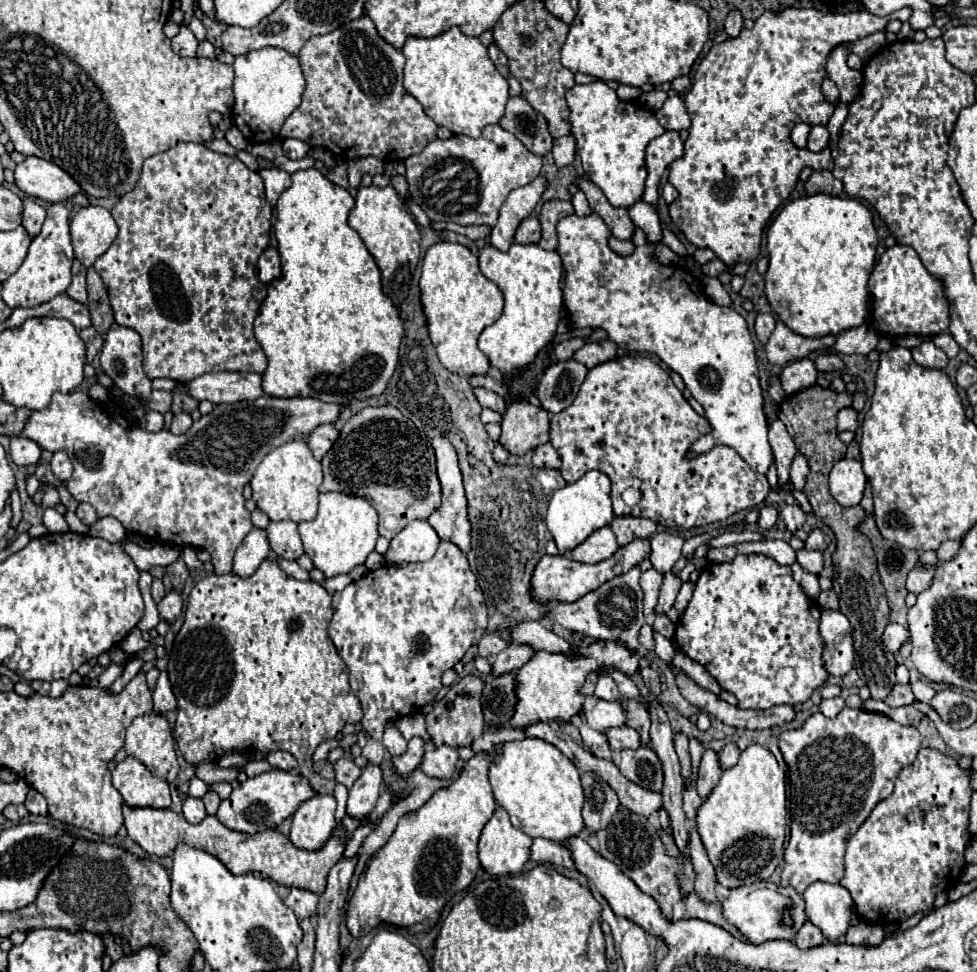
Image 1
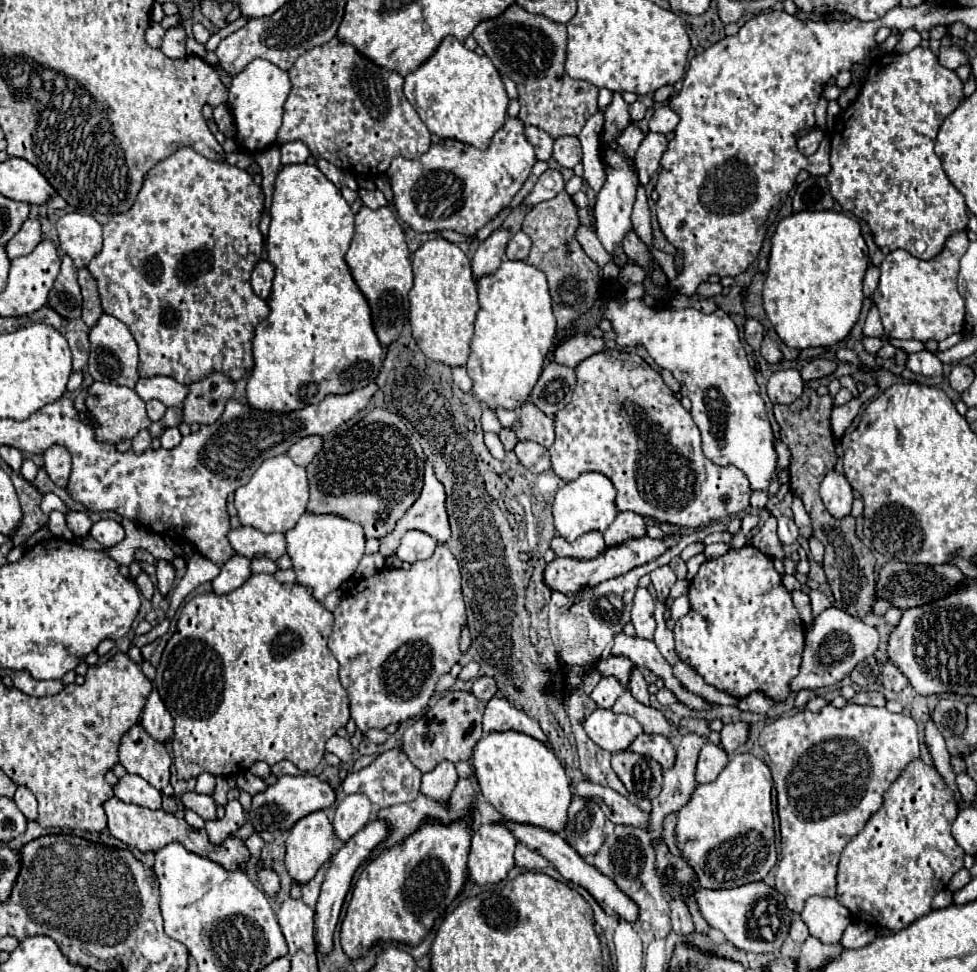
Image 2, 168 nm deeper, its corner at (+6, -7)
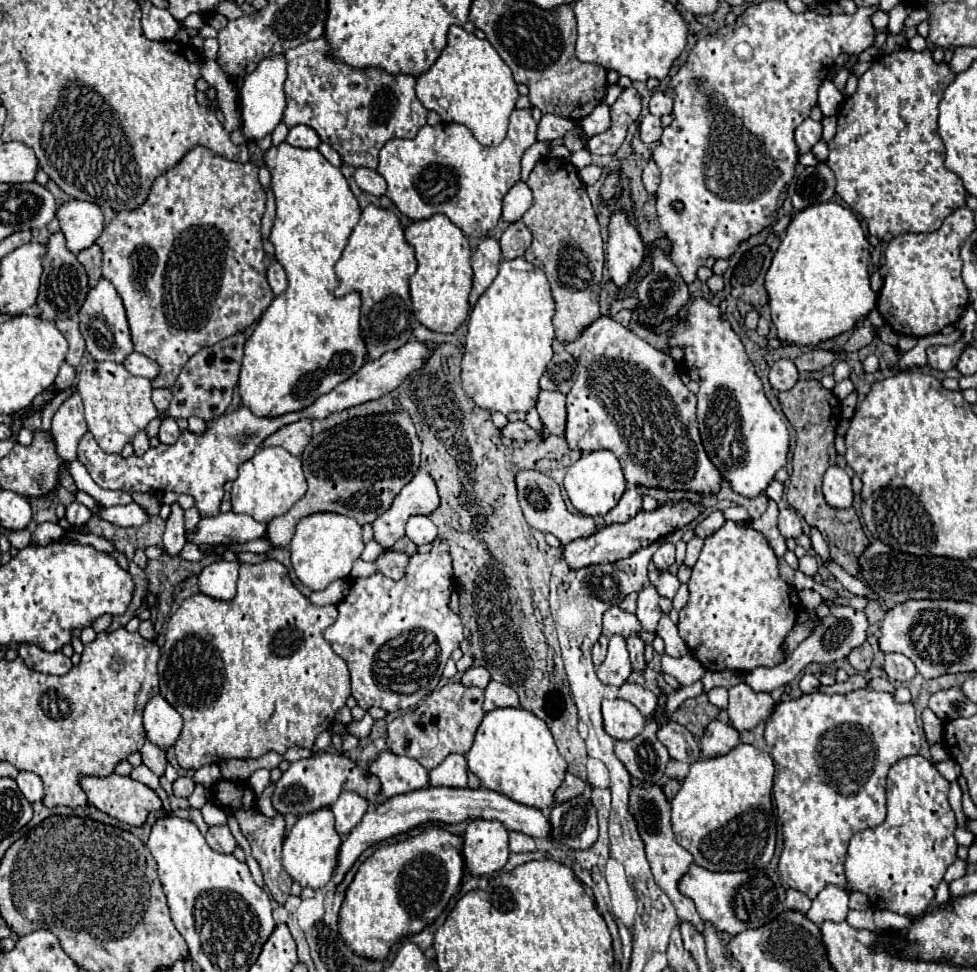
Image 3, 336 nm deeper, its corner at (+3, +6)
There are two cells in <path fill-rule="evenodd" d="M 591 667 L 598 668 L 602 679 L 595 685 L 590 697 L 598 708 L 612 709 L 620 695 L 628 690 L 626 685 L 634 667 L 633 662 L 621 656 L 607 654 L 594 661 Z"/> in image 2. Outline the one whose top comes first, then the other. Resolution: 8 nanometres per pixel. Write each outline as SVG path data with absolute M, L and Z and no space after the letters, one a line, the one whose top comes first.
M605 655L594 661L592 668L598 668L601 676L615 676L623 685L628 685L628 679L631 674L631 669L634 667L633 662L621 656Z
M602 676L602 679L595 685L590 693L591 699L597 703L598 708L612 709L613 704L623 695L628 687L623 685L615 676Z

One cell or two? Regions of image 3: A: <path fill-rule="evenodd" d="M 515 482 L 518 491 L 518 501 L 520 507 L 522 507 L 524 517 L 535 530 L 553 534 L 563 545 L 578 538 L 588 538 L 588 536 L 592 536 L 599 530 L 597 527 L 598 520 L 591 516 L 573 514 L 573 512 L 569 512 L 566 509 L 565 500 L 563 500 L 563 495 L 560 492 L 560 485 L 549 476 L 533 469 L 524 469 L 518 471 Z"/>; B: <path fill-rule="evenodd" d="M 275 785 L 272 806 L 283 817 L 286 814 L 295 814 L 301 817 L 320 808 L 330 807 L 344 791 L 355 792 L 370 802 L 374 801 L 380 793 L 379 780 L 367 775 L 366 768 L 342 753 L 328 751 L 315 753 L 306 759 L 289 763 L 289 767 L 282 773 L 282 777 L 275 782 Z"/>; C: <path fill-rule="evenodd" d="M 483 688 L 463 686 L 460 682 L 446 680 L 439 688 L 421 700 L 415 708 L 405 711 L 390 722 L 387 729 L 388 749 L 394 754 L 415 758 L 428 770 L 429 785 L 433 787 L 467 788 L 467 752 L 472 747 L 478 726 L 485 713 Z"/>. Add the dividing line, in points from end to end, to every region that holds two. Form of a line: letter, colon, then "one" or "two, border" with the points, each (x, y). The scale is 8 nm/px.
A: one
B: one
C: two, border (465, 756), (461, 753), (452, 752), (438, 765), (428, 770)

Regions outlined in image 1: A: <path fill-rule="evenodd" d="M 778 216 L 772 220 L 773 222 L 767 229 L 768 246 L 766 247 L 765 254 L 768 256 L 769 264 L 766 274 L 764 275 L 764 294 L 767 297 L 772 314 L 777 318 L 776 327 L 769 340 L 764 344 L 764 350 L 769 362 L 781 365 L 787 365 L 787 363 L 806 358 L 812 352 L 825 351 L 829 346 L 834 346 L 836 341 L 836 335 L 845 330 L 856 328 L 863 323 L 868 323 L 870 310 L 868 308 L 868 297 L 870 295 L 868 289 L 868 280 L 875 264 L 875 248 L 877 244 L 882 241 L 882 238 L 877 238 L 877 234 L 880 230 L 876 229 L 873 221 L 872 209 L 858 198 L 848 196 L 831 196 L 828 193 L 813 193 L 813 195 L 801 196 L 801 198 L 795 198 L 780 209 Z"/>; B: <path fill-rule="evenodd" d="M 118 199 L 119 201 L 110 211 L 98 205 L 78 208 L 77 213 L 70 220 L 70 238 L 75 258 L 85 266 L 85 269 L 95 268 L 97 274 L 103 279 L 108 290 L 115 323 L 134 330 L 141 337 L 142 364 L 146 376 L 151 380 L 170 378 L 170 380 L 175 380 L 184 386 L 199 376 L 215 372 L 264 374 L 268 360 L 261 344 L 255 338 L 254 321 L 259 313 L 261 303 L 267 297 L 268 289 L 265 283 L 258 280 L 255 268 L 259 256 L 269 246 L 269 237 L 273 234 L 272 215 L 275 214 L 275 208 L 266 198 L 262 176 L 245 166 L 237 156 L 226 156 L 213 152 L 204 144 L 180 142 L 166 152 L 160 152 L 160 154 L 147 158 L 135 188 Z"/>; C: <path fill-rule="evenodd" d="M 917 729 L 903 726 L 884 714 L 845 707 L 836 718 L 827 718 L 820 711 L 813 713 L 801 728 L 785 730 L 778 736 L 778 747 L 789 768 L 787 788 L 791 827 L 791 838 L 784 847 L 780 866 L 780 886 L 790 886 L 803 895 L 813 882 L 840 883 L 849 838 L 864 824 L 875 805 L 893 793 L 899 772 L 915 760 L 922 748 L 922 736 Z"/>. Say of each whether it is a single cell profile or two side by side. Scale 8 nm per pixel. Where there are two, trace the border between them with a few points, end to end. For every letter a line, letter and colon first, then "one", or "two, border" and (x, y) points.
A: two, border (777, 320), (781, 320), (796, 333), (805, 336), (816, 337), (828, 333), (835, 335)
B: two, border (110, 210), (110, 214), (118, 227), (118, 234), (92, 266)
C: one

